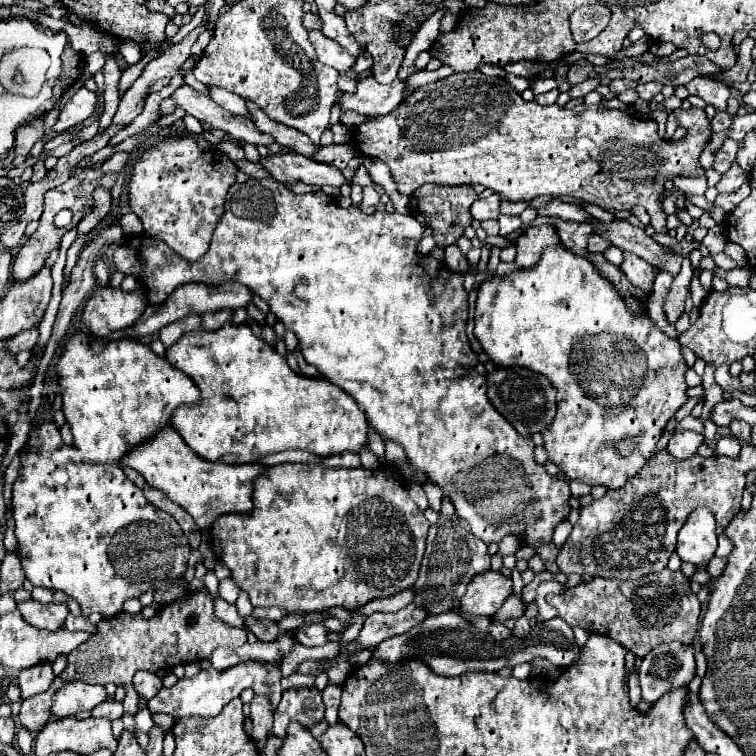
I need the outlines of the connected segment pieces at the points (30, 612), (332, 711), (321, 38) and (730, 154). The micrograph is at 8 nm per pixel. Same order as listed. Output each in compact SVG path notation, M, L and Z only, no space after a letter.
M23 601L17 603L17 609L25 617L25 621L37 629L47 629L47 631L57 631L63 627L63 621L67 617L67 607L63 603L49 603L43 605L39 601Z
M327 683L323 689L323 701L325 701L325 719L329 725L335 725L339 721L337 711L339 711L339 701L341 701L341 685Z
M309 31L309 41L315 45L317 57L323 65L335 67L339 73L349 71L355 65L355 57L345 53L345 49L341 49L341 45L337 45L337 41L327 39L321 31Z
M725 139L723 145L721 145L721 149L715 153L713 169L715 169L717 173L725 173L725 171L731 167L731 163L735 161L735 155L737 155L737 149L739 149L739 147L741 147L741 143L737 143L737 141L733 141L733 139Z

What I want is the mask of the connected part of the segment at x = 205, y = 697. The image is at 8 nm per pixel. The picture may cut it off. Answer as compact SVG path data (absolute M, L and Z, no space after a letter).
M249 661L241 665L233 665L225 671L215 671L213 667L201 669L193 677L183 677L179 679L173 687L161 689L153 699L147 701L147 707L151 713L169 713L175 719L187 717L187 715L199 715L199 717L215 717L221 713L223 705L227 705L231 699L239 697L243 689L253 689L257 695L269 695L273 707L281 701L281 671L279 671L279 661L273 661L273 665L261 665L261 661Z

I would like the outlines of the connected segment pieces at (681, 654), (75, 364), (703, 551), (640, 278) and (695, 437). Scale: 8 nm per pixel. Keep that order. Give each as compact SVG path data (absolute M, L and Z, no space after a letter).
M661 643L643 661L639 671L639 683L643 699L655 705L659 697L669 689L687 687L695 677L695 649L683 643Z
M77 331L75 335L67 337L55 371L59 377L59 393L63 397L63 413L73 433L73 445L87 463L119 463L131 447L143 443L159 429L169 425L171 413L179 405L199 401L199 389L195 383L183 371L175 369L167 359L155 355L149 345L143 345L137 339L105 341L93 337L91 333Z
M695 509L677 537L677 555L683 563L693 563L695 567L707 565L717 549L715 517L709 509Z
M625 253L625 261L621 265L621 271L627 275L627 279L639 287L643 293L651 293L653 291L653 279L655 279L655 273L653 273L653 267L645 261L641 261L637 255L633 253Z
M695 431L675 433L667 445L667 451L677 459L689 459L697 453L697 449L703 445L703 441L705 441L703 433L695 433Z

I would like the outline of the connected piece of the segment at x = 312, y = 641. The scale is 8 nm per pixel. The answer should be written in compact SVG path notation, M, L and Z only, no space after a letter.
M307 623L301 625L297 629L293 629L293 637L297 637L297 641L305 647L319 647L327 643L327 629L321 623Z

